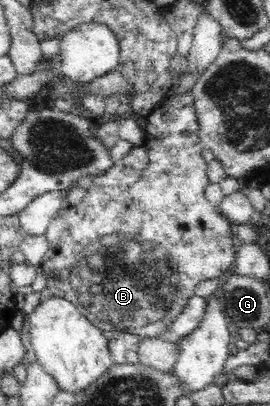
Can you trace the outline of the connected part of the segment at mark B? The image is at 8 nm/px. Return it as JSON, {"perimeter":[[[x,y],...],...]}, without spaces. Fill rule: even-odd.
{"perimeter":[[[191,90],[172,94],[169,100],[162,102],[159,107],[155,107],[145,118],[146,127],[143,146],[146,148],[150,164],[144,170],[136,170],[120,163],[114,163],[101,176],[95,177],[86,195],[84,195],[84,199],[74,207],[61,209],[56,219],[50,222],[45,233],[49,249],[40,266],[47,278],[47,287],[50,291],[76,305],[81,310],[81,314],[85,315],[93,324],[102,326],[104,330],[127,331],[141,338],[160,338],[162,334],[170,329],[174,319],[184,311],[188,299],[196,295],[194,289],[202,281],[224,277],[230,273],[236,257],[234,241],[232,240],[235,226],[222,216],[205,196],[205,189],[207,185],[210,185],[210,181],[206,176],[207,163],[202,156],[203,147],[198,137],[198,117]],[[53,271],[60,271],[64,280],[59,282],[55,280]]]}

